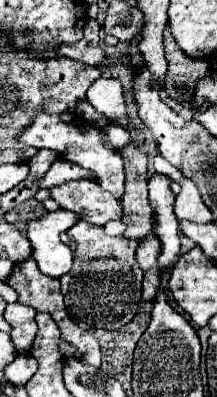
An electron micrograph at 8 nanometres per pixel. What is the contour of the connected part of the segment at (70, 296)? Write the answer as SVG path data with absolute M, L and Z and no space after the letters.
M85 220L77 222L69 232L73 266L61 276L61 292L73 322L85 330L119 330L141 308L143 270L135 260L135 246L125 236L107 236L101 226Z

